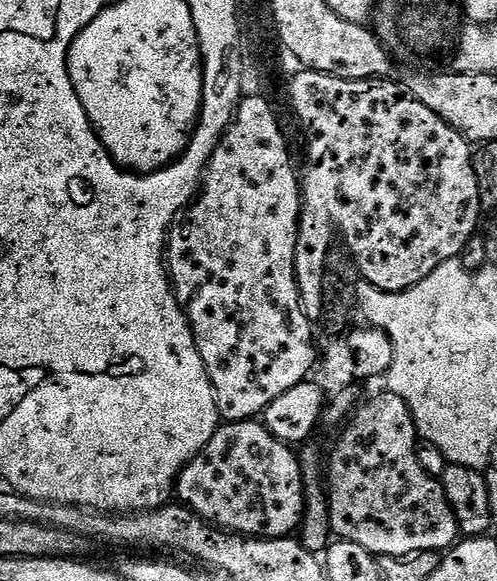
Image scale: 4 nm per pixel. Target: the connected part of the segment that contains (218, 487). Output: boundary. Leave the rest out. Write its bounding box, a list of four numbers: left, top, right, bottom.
[174,419,304,537]

